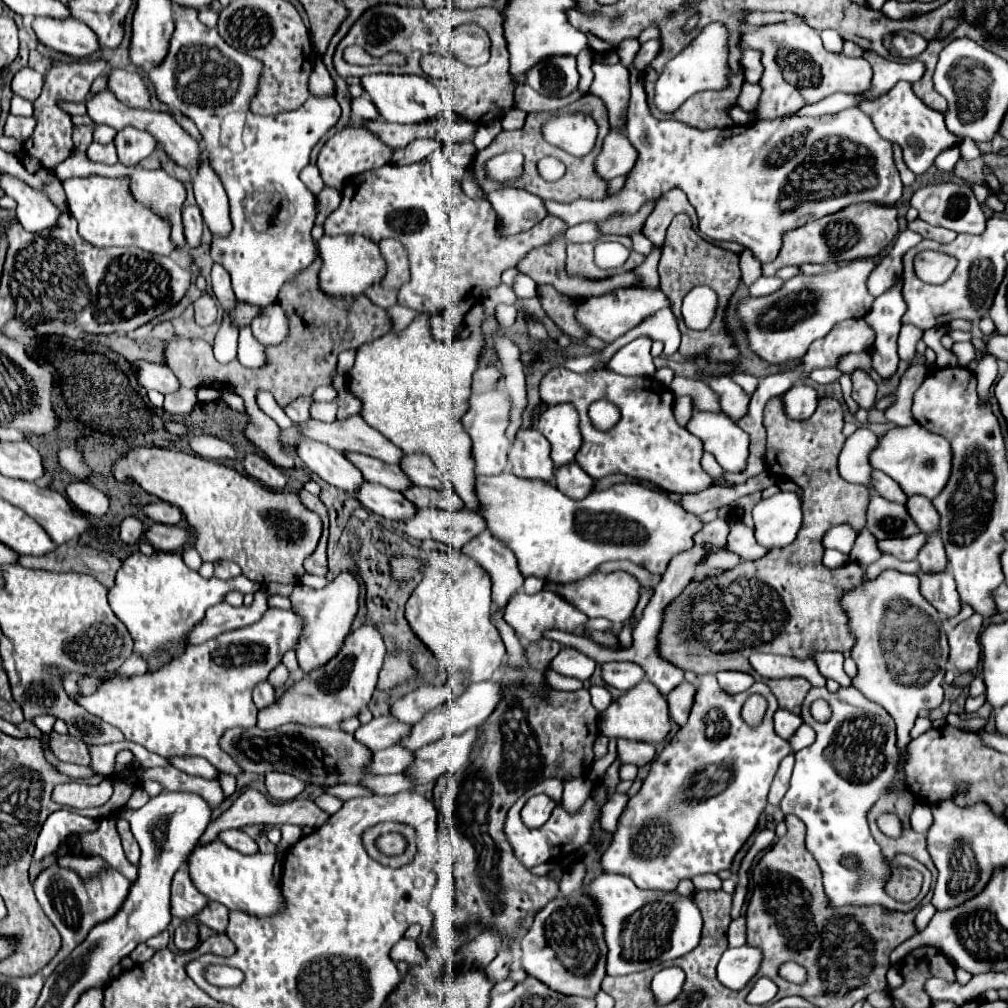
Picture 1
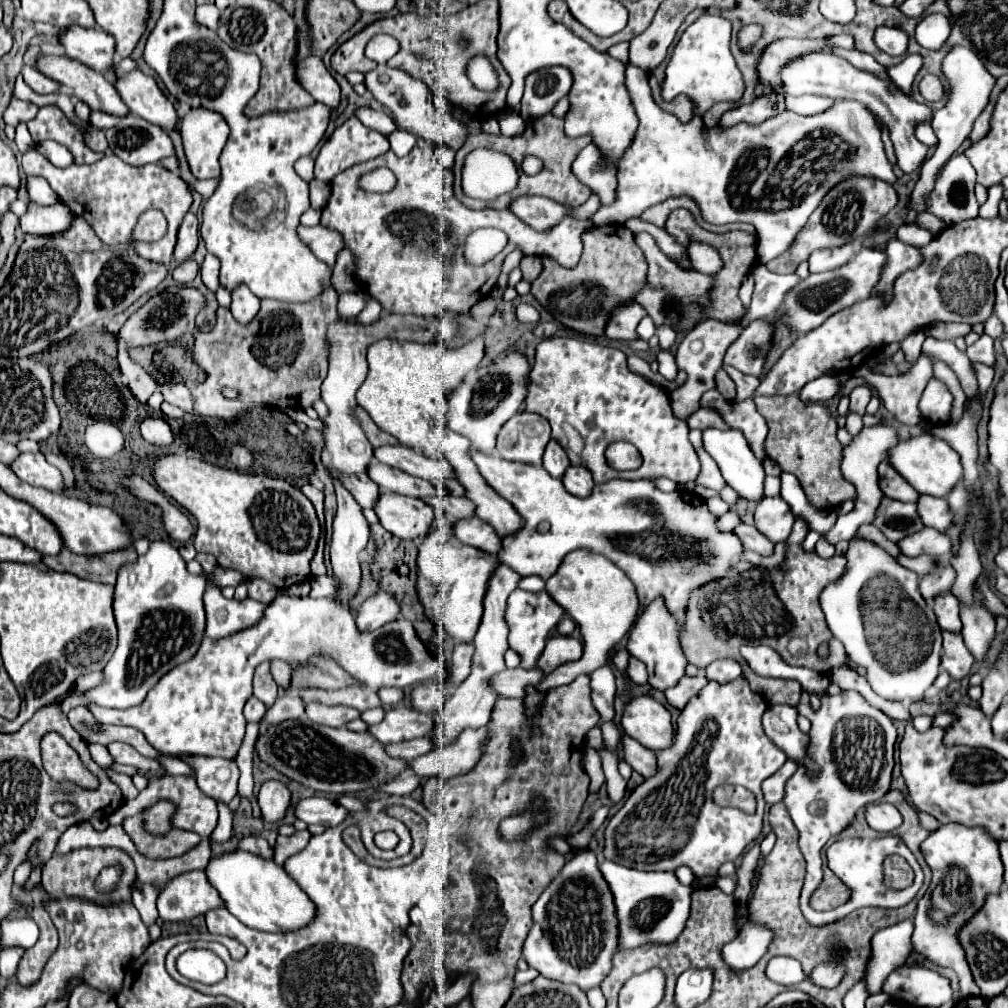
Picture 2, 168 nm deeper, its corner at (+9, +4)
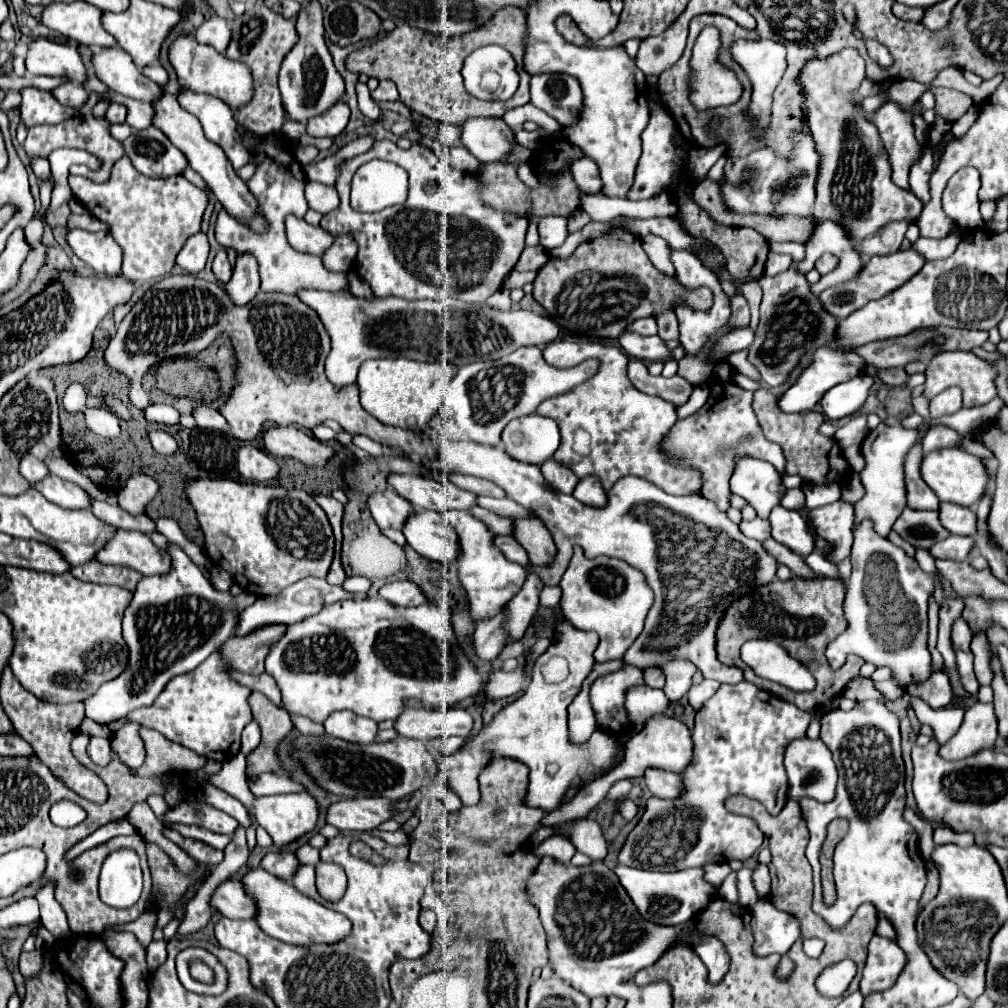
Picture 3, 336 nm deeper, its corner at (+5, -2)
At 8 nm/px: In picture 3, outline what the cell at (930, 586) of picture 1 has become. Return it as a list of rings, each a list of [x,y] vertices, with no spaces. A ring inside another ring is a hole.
[[[958,618],[954,622],[954,628],[952,628],[952,642],[954,642],[954,648],[956,650],[964,650],[964,652],[970,652],[970,642],[972,642],[972,632],[968,628],[968,624]]]

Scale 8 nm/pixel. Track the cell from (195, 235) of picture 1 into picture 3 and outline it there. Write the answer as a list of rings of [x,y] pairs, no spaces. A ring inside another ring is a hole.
[[[198,232],[188,238],[188,242],[184,244],[184,248],[180,250],[180,254],[176,258],[176,264],[186,272],[196,274],[196,272],[204,270],[206,260],[208,260],[208,252],[210,252],[210,246],[208,246],[206,234]]]

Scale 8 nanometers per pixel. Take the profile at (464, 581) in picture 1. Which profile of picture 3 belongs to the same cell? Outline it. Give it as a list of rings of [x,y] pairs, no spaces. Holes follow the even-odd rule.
[[[448,510],[444,514],[444,520],[460,536],[462,554],[458,558],[458,576],[460,576],[462,586],[466,588],[472,618],[474,618],[474,622],[478,622],[480,618],[490,618],[496,612],[500,612],[502,604],[506,604],[508,600],[512,600],[518,594],[518,590],[522,588],[522,584],[526,580],[526,568],[522,568],[516,562],[506,560],[502,556],[502,552],[498,548],[494,548],[494,544],[492,544],[494,534],[488,530],[488,526],[484,522],[474,518],[470,512]]]

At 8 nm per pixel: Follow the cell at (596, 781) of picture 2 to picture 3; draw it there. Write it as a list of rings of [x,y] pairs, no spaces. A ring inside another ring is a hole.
[[[582,818],[576,822],[560,824],[554,828],[540,828],[532,834],[534,846],[538,846],[542,840],[546,840],[552,834],[564,834],[570,838],[570,842],[576,846],[578,852],[584,852],[586,856],[594,860],[604,860],[608,854],[608,844],[602,836],[602,828],[594,818]]]

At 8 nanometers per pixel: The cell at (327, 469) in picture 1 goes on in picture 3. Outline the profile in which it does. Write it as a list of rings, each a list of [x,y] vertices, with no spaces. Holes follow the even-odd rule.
[[[388,488],[386,492],[372,494],[368,500],[368,508],[372,512],[372,518],[382,530],[384,528],[402,530],[402,526],[414,512],[412,504],[406,498],[398,496],[398,492],[394,492],[392,488]]]

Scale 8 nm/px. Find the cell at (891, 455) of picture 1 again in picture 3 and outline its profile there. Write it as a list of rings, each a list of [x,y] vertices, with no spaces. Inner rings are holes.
[[[944,448],[944,450],[934,450],[928,456],[924,456],[922,478],[942,502],[954,502],[954,504],[970,508],[978,504],[980,498],[986,494],[992,474],[978,456],[972,456],[960,448]]]

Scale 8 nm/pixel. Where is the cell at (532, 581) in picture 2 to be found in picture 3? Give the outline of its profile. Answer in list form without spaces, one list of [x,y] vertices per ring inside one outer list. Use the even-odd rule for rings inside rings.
[[[546,586],[540,594],[540,606],[544,608],[556,608],[558,602],[560,602],[560,596],[562,596],[562,590],[560,586]]]

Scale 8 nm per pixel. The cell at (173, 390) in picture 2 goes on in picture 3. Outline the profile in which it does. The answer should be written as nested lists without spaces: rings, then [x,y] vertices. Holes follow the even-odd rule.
[[[200,406],[196,412],[194,412],[194,418],[196,418],[196,424],[200,428],[210,428],[210,430],[224,430],[224,432],[230,432],[230,426],[226,422],[226,418],[214,410],[214,408],[208,408],[208,406]]]

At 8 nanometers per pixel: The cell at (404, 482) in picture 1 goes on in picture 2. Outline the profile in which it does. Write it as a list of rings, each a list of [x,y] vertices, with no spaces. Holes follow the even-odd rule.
[[[372,460],[368,466],[368,476],[378,484],[382,492],[396,492],[404,496],[414,496],[414,498],[426,498],[426,496],[442,496],[448,494],[446,488],[442,486],[432,486],[430,482],[410,476],[398,468],[380,464],[378,460]]]

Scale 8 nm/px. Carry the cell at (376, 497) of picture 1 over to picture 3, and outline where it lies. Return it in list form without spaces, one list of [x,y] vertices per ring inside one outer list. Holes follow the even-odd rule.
[[[416,510],[414,516],[410,516],[410,520],[404,524],[402,532],[408,544],[424,558],[454,564],[460,556],[458,534],[438,512]]]

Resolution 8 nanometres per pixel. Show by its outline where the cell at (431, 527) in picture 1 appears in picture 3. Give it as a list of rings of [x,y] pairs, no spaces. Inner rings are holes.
[[[496,536],[494,538],[494,544],[504,552],[504,556],[512,562],[518,562],[522,564],[524,568],[530,566],[530,560],[528,560],[528,552],[518,544],[518,540],[514,536]]]

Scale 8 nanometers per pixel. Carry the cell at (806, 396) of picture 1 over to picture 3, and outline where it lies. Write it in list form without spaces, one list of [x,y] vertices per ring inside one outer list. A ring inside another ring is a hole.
[[[860,374],[848,382],[842,382],[842,384],[830,388],[824,394],[824,398],[820,400],[824,414],[834,422],[842,420],[844,416],[852,416],[854,412],[858,412],[864,406],[872,384],[874,384],[874,378]]]

